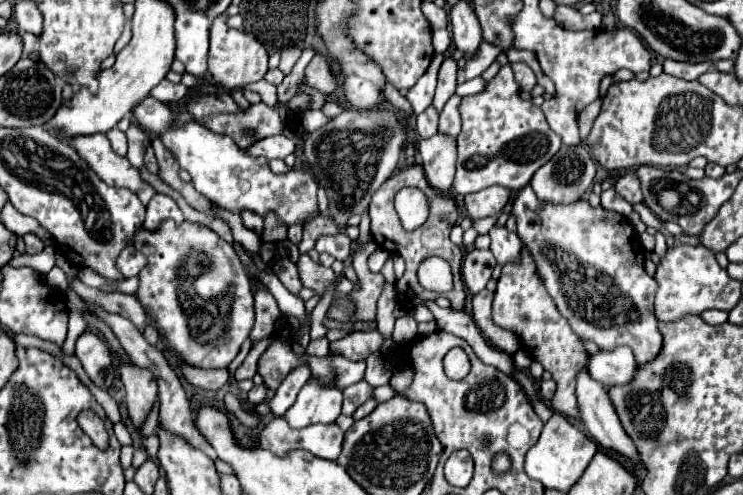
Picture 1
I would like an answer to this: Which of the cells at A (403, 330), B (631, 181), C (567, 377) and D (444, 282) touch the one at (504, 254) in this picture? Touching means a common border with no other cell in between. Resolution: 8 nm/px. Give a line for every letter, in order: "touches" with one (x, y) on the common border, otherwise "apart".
A: apart
B: apart
C: touches (517, 262)
D: apart

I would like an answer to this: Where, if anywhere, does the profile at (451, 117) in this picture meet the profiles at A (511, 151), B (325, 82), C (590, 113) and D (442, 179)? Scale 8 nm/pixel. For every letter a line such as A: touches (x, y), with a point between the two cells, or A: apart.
A: touches (460, 117)
B: apart
C: apart
D: touches (447, 134)

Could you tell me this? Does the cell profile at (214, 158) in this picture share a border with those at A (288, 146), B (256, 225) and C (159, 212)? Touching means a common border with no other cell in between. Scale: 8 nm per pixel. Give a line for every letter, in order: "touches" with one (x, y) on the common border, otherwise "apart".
A: touches (256, 156)
B: touches (252, 212)
C: apart

